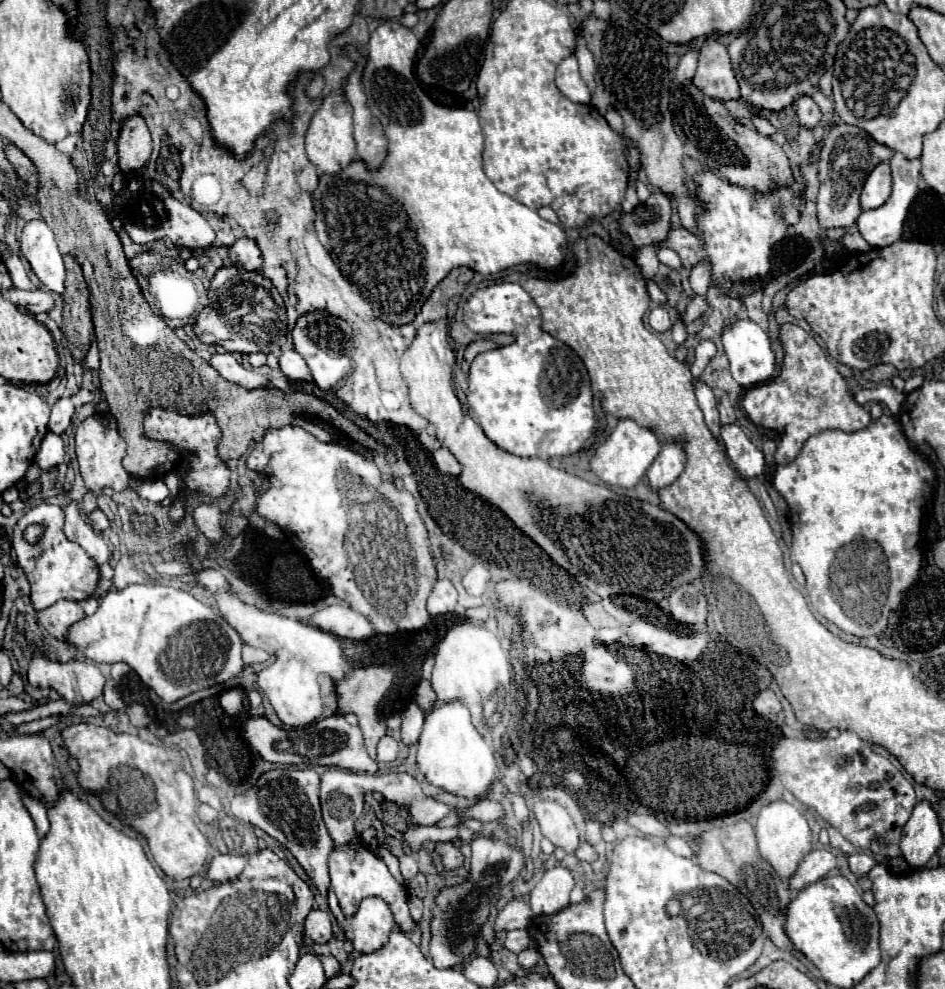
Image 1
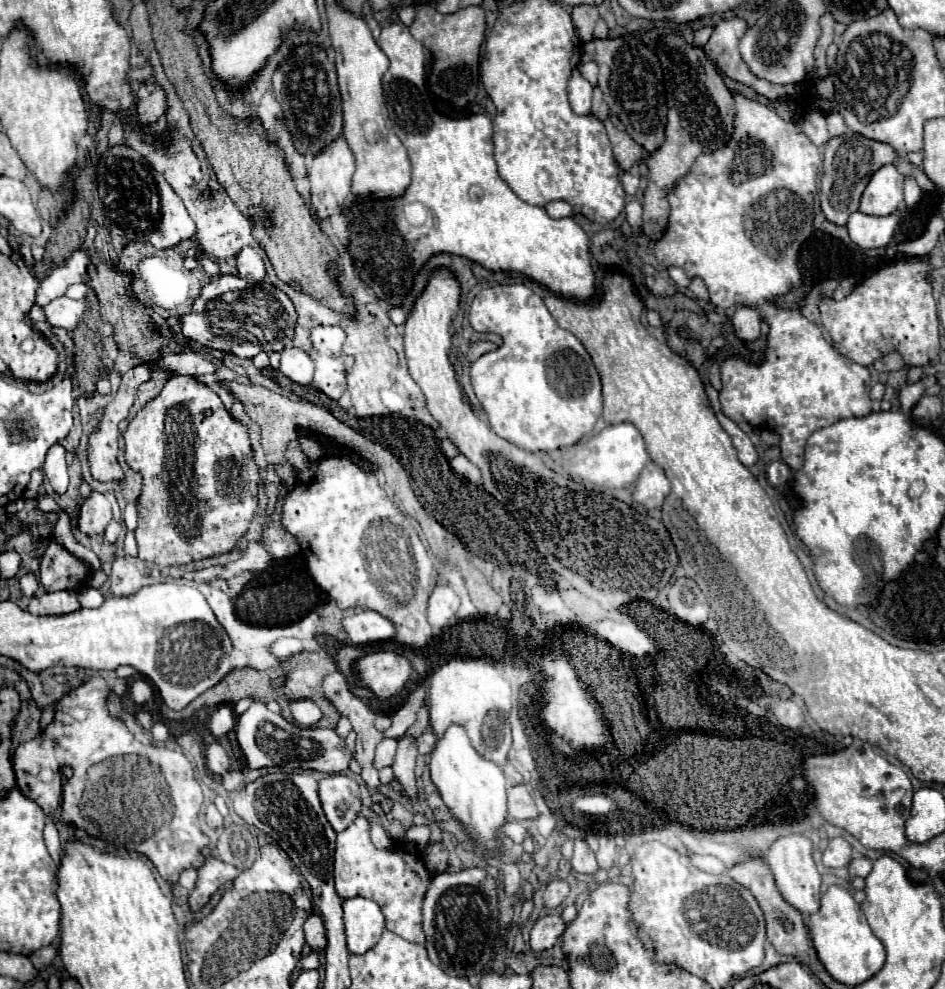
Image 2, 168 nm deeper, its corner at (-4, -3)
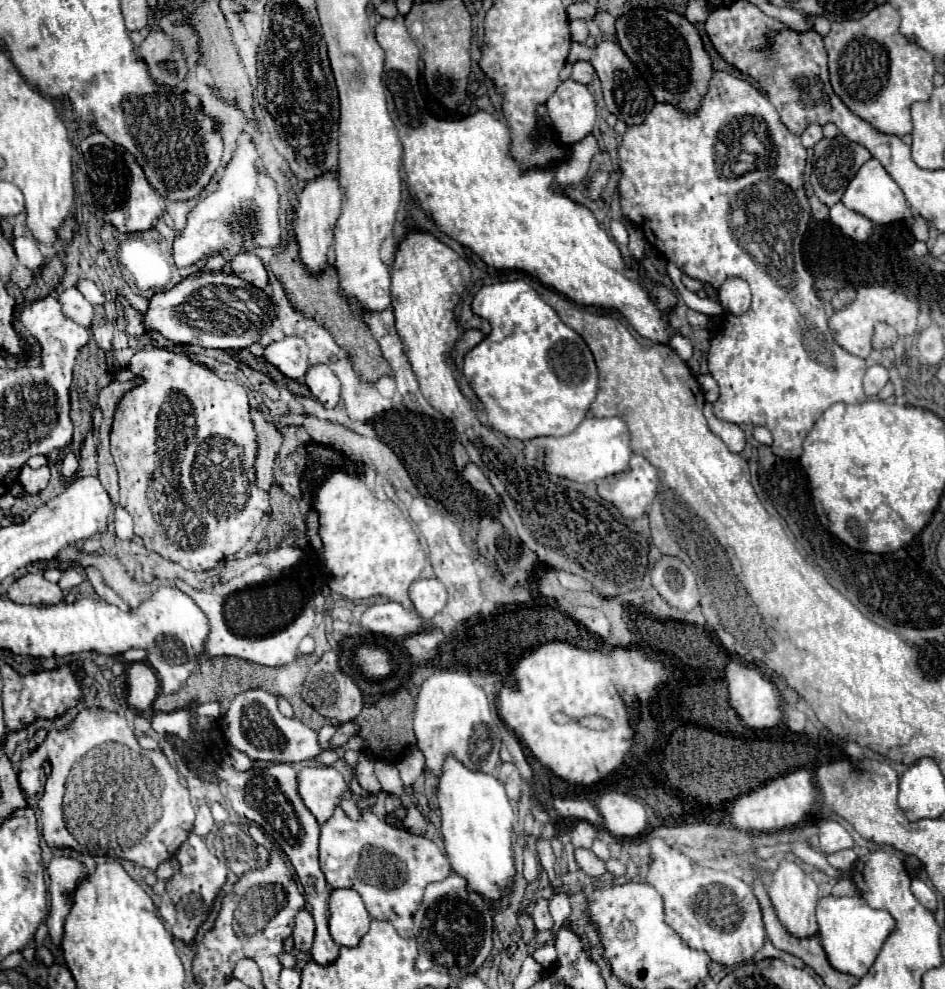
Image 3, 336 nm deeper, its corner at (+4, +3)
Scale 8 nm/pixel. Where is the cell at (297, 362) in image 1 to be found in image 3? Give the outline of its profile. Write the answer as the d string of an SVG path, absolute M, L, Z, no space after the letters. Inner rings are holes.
M285 336L283 340L269 344L263 356L287 378L301 380L309 368L307 354L309 354L309 348L305 340L301 340L299 336Z

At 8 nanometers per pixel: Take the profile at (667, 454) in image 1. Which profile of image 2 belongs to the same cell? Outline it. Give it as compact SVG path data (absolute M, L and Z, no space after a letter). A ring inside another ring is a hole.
M649 462L635 484L633 498L647 508L657 508L663 504L669 492L671 484L665 470L661 470L661 466L657 466L655 462Z

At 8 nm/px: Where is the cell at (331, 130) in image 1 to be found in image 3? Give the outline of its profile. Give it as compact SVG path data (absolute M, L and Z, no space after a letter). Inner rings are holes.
M327 172L313 182L307 182L305 188L299 194L299 208L297 208L297 218L295 218L295 238L299 246L299 258L303 266L311 274L321 274L331 266L329 250L333 246L333 230L337 216L341 214L341 190L339 190L339 180L337 172Z

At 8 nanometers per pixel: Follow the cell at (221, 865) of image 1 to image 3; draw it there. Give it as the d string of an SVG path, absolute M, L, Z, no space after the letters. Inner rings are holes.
M193 832L181 844L175 858L179 860L179 870L171 876L171 880L167 880L165 892L161 896L161 904L157 906L157 914L165 922L165 928L177 940L185 944L193 944L199 926L207 920L207 914L213 908L215 896L219 894L219 890L227 880L227 866L215 854L211 854L209 848L205 846L205 840Z

